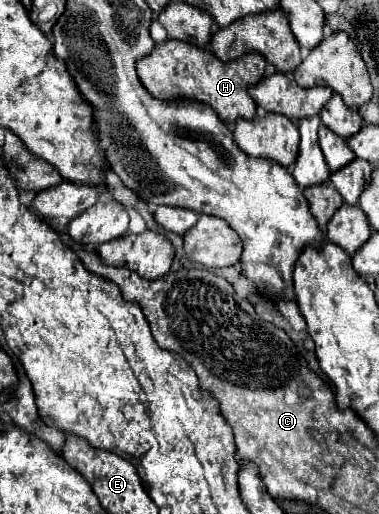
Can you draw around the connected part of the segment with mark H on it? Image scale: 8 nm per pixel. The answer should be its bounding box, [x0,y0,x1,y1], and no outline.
[138,39,264,123]

